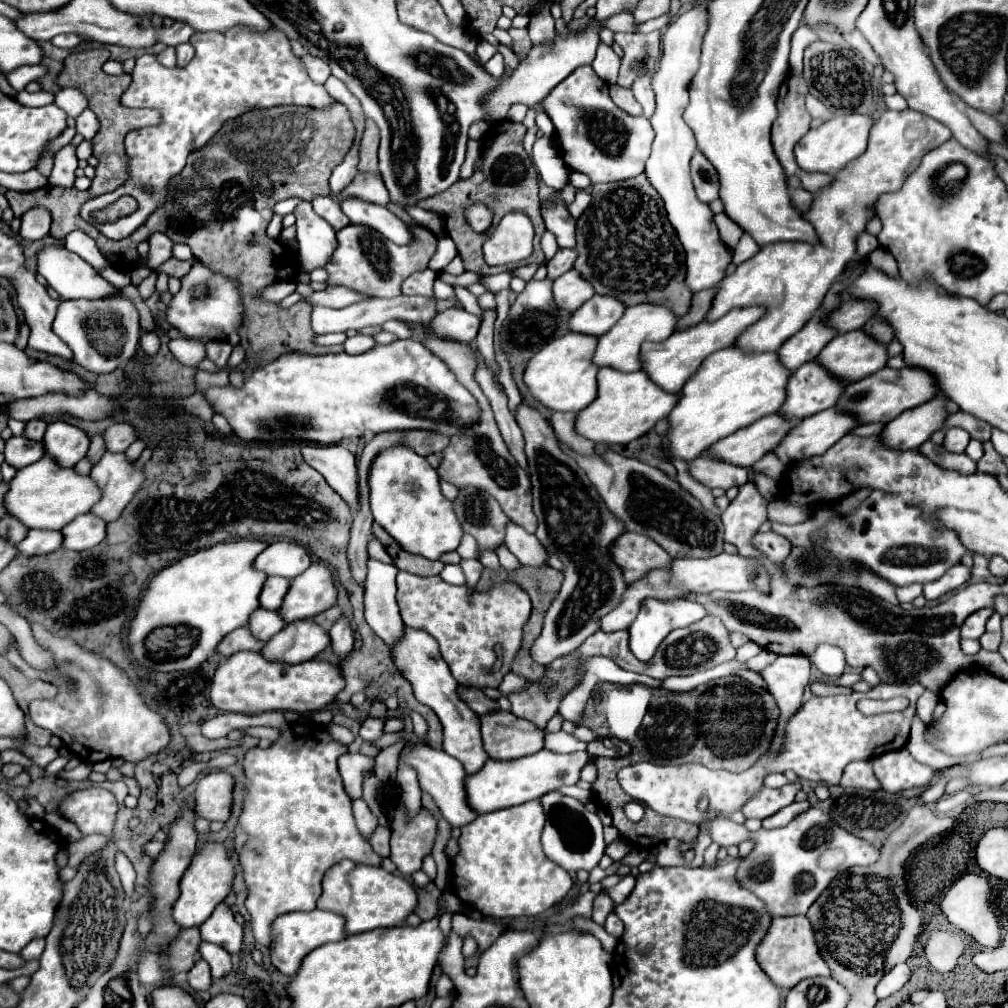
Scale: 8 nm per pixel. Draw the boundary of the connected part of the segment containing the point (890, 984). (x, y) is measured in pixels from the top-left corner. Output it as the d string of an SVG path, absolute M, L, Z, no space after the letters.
M896 964L876 986L876 996L878 1000L892 996L894 992L898 992L906 982L910 980L910 968L906 964Z

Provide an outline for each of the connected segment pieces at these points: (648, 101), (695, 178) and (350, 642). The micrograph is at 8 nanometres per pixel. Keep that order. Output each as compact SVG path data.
M648 74L648 76L642 76L640 80L636 80L636 84L632 86L632 92L634 92L634 98L642 104L644 108L644 116L646 118L652 118L654 114L654 92L652 92L652 76L654 74Z
M696 152L692 156L692 182L696 188L698 198L704 204L710 204L712 200L720 198L720 180L716 168L706 160L702 152Z
M340 616L332 628L330 628L330 638L332 638L332 648L340 658L346 658L352 648L354 648L354 632L346 616Z

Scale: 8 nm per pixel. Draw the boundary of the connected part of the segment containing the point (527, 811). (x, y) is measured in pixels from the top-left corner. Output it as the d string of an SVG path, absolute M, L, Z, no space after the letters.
M530 800L528 804L520 804L514 808L504 808L500 812L490 812L490 814L480 814L478 820L472 824L466 824L458 838L460 842L460 854L452 862L452 872L454 872L454 894L470 904L472 908L480 910L484 916L490 918L518 918L518 916L538 916L546 912L546 908L552 908L558 904L568 890L572 888L572 878L570 874L560 868L556 862L548 860L542 844L540 844L540 834L544 828L546 816L542 810L540 800Z

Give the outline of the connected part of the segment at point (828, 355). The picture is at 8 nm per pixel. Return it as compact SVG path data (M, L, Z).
M852 330L828 342L816 360L838 380L856 382L886 366L888 346L864 330Z

